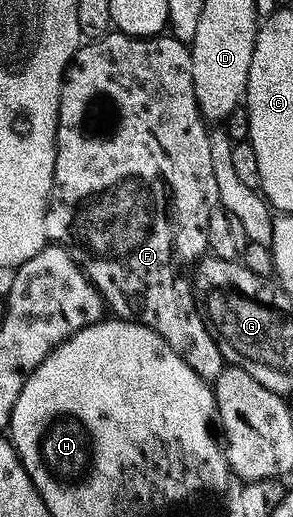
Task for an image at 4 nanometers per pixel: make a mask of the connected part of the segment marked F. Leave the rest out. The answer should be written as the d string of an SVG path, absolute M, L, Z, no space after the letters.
M115 31L101 41L84 44L75 54L70 69L65 74L63 92L59 94L59 140L55 160L55 189L51 192L51 202L45 215L47 240L52 245L63 246L74 257L76 264L86 274L87 280L101 291L106 308L111 309L120 321L129 321L151 329L173 347L201 375L201 379L213 383L224 369L228 368L218 340L209 328L204 314L196 300L189 295L188 282L179 278L179 272L188 265L194 266L200 259L208 256L209 225L215 209L220 208L217 175L213 172L213 147L208 122L199 111L197 92L194 91L193 59L191 50L184 42L176 41L174 36L164 35L154 39L124 37Z

